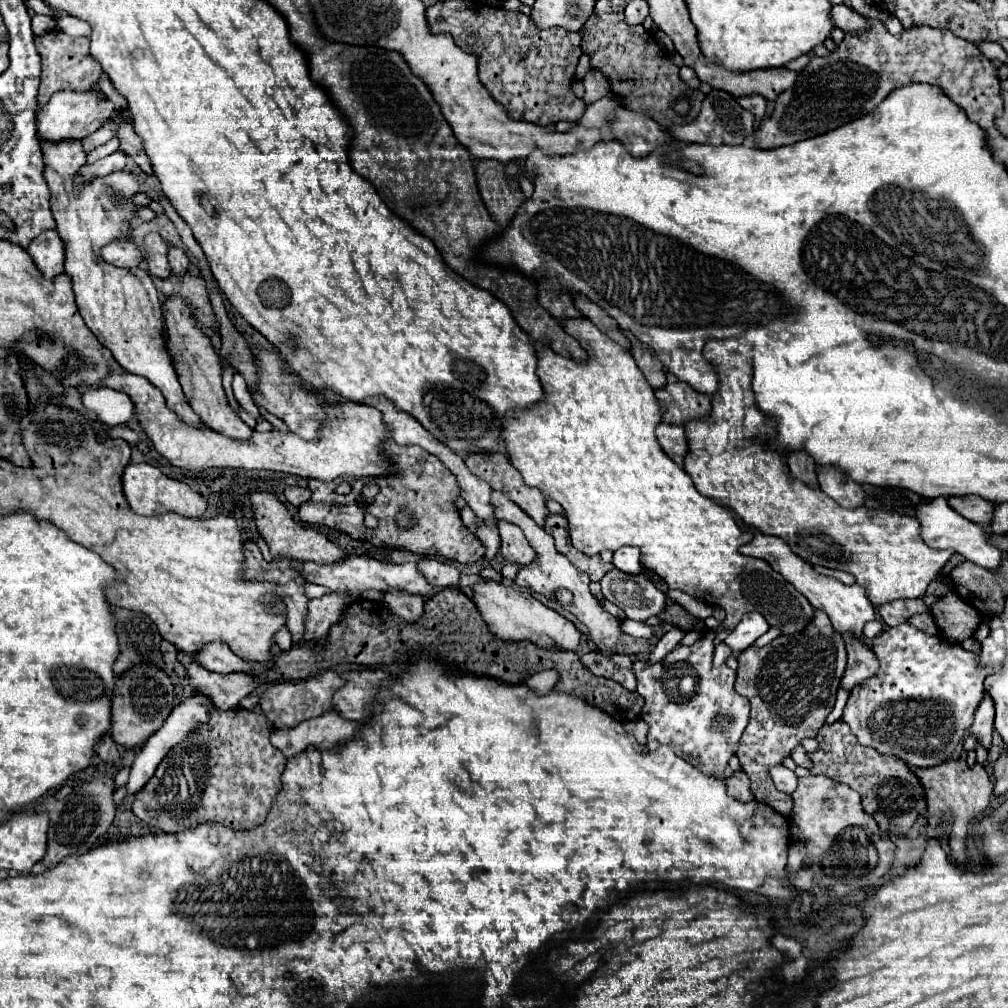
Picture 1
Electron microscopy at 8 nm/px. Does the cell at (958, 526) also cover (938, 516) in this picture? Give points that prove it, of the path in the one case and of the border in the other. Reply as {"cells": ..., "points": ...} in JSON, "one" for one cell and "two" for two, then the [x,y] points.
{"cells":"one","points":[[949,518]]}

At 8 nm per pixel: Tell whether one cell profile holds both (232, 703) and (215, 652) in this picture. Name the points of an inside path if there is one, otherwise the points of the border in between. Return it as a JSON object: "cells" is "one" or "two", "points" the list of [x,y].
{"cells":"two","points":[[197,662],[201,666],[204,666],[207,670],[211,670],[211,672],[225,674],[240,672],[247,673],[248,675],[253,675]]}

